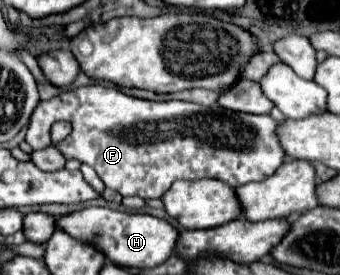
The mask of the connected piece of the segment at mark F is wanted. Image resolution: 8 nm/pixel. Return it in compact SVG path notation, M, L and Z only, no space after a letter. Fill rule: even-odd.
M99 84L73 88L57 98L37 104L35 112L31 114L25 138L33 150L41 150L51 144L51 126L59 120L65 120L73 126L71 134L57 144L63 156L67 160L77 158L79 162L95 168L105 186L117 190L121 196L161 198L175 180L199 180L199 178L217 178L229 184L231 188L237 188L247 182L265 180L285 162L285 150L281 148L281 142L277 138L277 122L271 116L233 112L223 110L221 106L209 108L183 100L153 102Z

